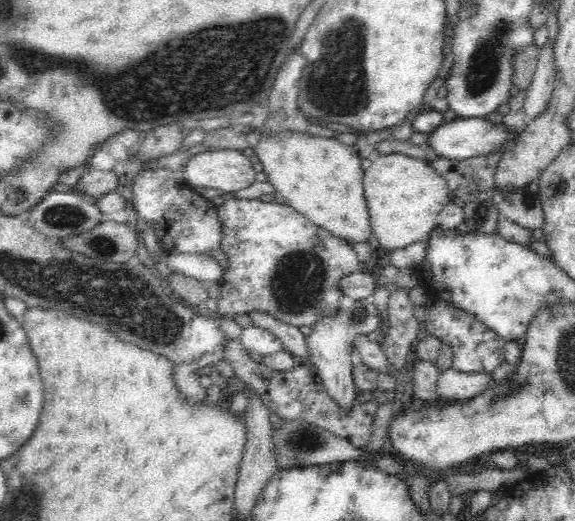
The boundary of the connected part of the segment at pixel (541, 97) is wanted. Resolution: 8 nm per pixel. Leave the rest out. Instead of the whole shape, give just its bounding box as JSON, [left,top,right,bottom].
[523,40,556,126]

